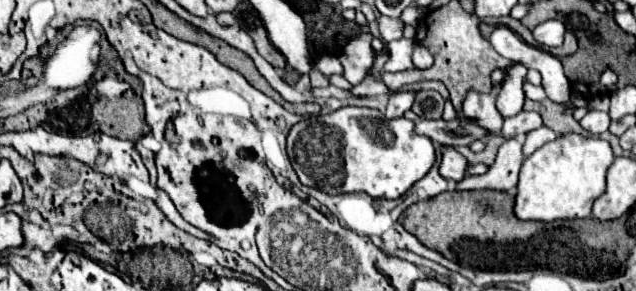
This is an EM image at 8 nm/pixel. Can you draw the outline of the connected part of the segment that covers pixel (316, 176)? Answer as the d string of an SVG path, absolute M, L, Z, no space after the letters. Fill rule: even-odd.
M345 106L325 116L311 116L295 124L287 136L287 152L291 164L305 186L319 188L327 194L365 192L373 198L401 198L415 182L419 182L435 164L435 144L427 136L415 132L415 122L407 118L389 120L383 112L371 108Z

